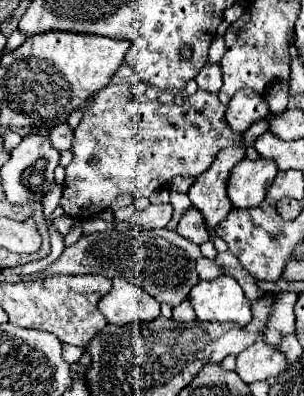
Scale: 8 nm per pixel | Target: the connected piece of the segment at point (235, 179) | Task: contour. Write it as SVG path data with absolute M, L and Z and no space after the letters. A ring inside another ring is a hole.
M241 159L227 179L227 197L233 207L257 207L267 193L267 187L273 183L277 167L267 159Z

